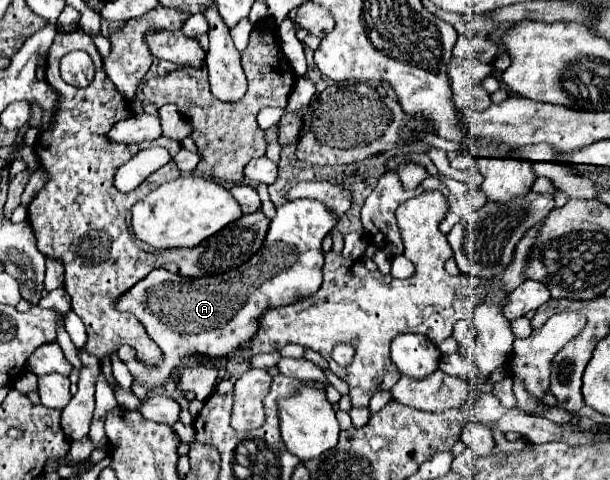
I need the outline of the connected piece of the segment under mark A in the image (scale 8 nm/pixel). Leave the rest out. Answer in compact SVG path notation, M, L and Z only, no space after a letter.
M319 200L285 202L285 204L277 206L277 214L271 220L271 228L269 228L269 234L267 234L267 240L265 240L261 252L257 252L257 256L253 256L249 262L245 262L237 270L231 270L231 272L225 272L219 276L199 278L199 280L197 278L195 280L181 278L177 274L169 274L167 270L153 270L147 278L137 282L129 290L129 294L125 294L125 298L121 298L121 302L117 302L117 306L121 306L121 310L125 310L125 312L135 314L139 318L139 322L143 322L147 336L161 348L163 358L155 366L145 366L143 360L137 360L133 346L121 346L119 358L127 364L129 372L133 374L133 380L143 386L149 386L149 388L163 386L169 380L171 370L175 366L181 366L195 352L209 356L209 358L229 356L231 352L239 350L245 342L249 342L249 338L253 338L253 334L257 332L257 316L261 316L261 312L265 312L265 308L281 306L285 302L295 302L299 298L309 298L311 294L315 294L323 282L321 242L329 234L329 230L337 224L337 220L339 218Z

